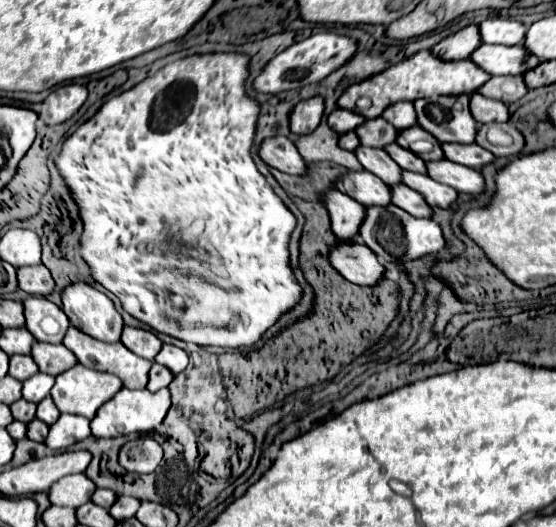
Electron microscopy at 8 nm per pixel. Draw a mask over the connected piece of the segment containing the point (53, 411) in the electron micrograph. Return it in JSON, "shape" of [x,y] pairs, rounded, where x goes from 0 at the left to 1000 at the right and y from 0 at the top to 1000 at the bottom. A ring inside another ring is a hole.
{"shape":[[[88,751],[67,767],[67,793],[70,797],[77,797],[85,805],[99,805],[99,797],[106,789],[110,789],[110,782],[106,782],[106,774],[99,770],[99,763]]]}

